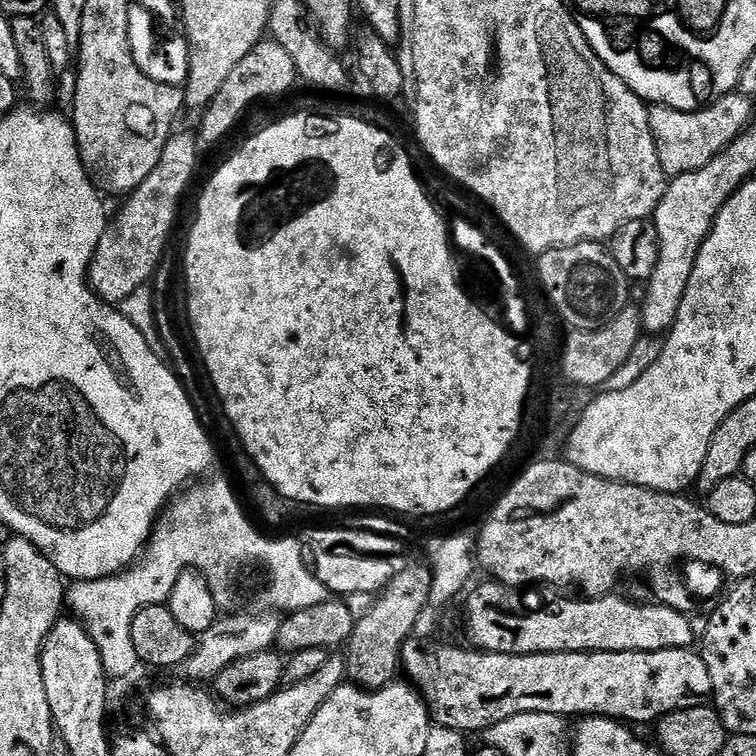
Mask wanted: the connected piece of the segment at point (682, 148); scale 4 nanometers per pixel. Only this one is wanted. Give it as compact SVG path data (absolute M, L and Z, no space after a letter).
M739 91L719 96L711 104L703 105L697 112L683 112L668 108L665 104L653 104L648 109L650 130L662 162L665 176L681 176L698 170L723 150L730 146L747 128L754 118L752 112L753 97L741 96Z

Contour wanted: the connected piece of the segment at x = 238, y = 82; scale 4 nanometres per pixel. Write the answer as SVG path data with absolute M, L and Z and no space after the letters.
M261 40L254 46L254 50L250 50L250 54L246 54L246 58L242 58L242 62L238 62L238 66L234 66L234 70L230 70L230 78L222 82L222 90L218 90L218 94L203 113L204 125L201 126L199 135L204 135L208 140L218 139L223 134L224 127L234 123L247 104L264 100L267 96L284 96L295 86L296 80L298 81L298 73L294 58L290 58L290 54L286 54L284 47L275 40Z

